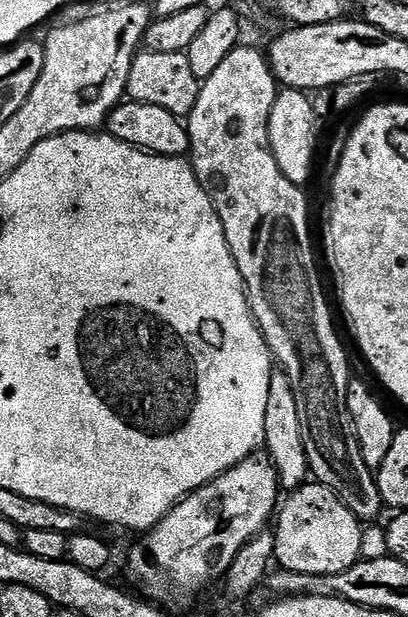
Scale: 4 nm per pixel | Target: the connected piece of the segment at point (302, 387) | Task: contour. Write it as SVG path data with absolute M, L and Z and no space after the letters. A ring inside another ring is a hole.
M244 48L230 51L214 75L201 84L198 103L194 103L186 118L190 164L218 211L226 243L244 280L252 318L275 362L290 379L290 387L294 387L311 476L319 484L330 487L361 522L372 523L377 520L375 517L380 509L385 508L385 503L378 491L376 474L360 450L360 440L348 410L348 353L336 334L332 309L320 282L320 269L312 250L312 233L308 230L308 197L301 186L290 183L290 179L282 175L282 167L278 167L278 159L274 159L268 138L270 111L274 107L278 82L267 56L261 50L259 53L256 49Z

